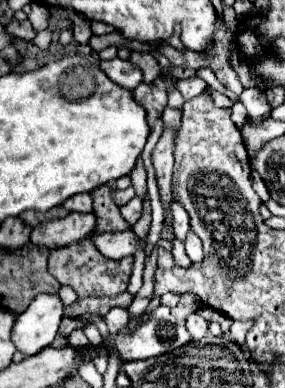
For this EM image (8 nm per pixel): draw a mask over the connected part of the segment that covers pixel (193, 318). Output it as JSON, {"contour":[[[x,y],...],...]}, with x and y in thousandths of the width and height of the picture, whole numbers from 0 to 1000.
{"contour":[[[667,809],[660,814],[660,825],[653,825],[653,845],[660,845],[660,856],[674,861],[674,871],[681,876],[709,876],[723,861],[730,861],[730,840],[737,840],[737,830],[730,825],[716,825],[702,809]]]}

